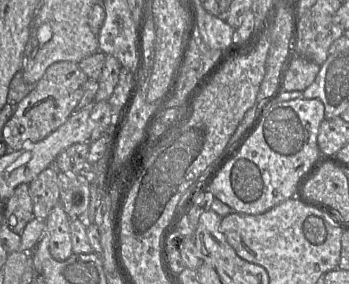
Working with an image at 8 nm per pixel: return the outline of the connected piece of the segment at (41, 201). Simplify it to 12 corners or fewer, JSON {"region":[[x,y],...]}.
{"region":[[50,165],[29,184],[35,218],[60,202],[58,169]]}

